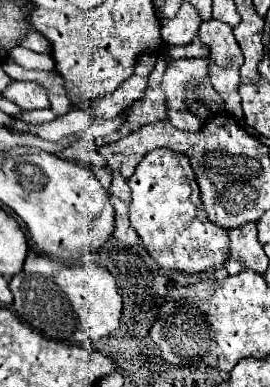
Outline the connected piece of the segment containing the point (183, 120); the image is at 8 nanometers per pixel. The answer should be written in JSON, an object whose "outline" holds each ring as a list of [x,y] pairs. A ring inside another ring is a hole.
{"outline":[[[169,111],[169,121],[177,127],[177,129],[187,129],[187,131],[199,131],[203,127],[201,119],[195,117],[193,113],[183,113],[183,111]]]}

